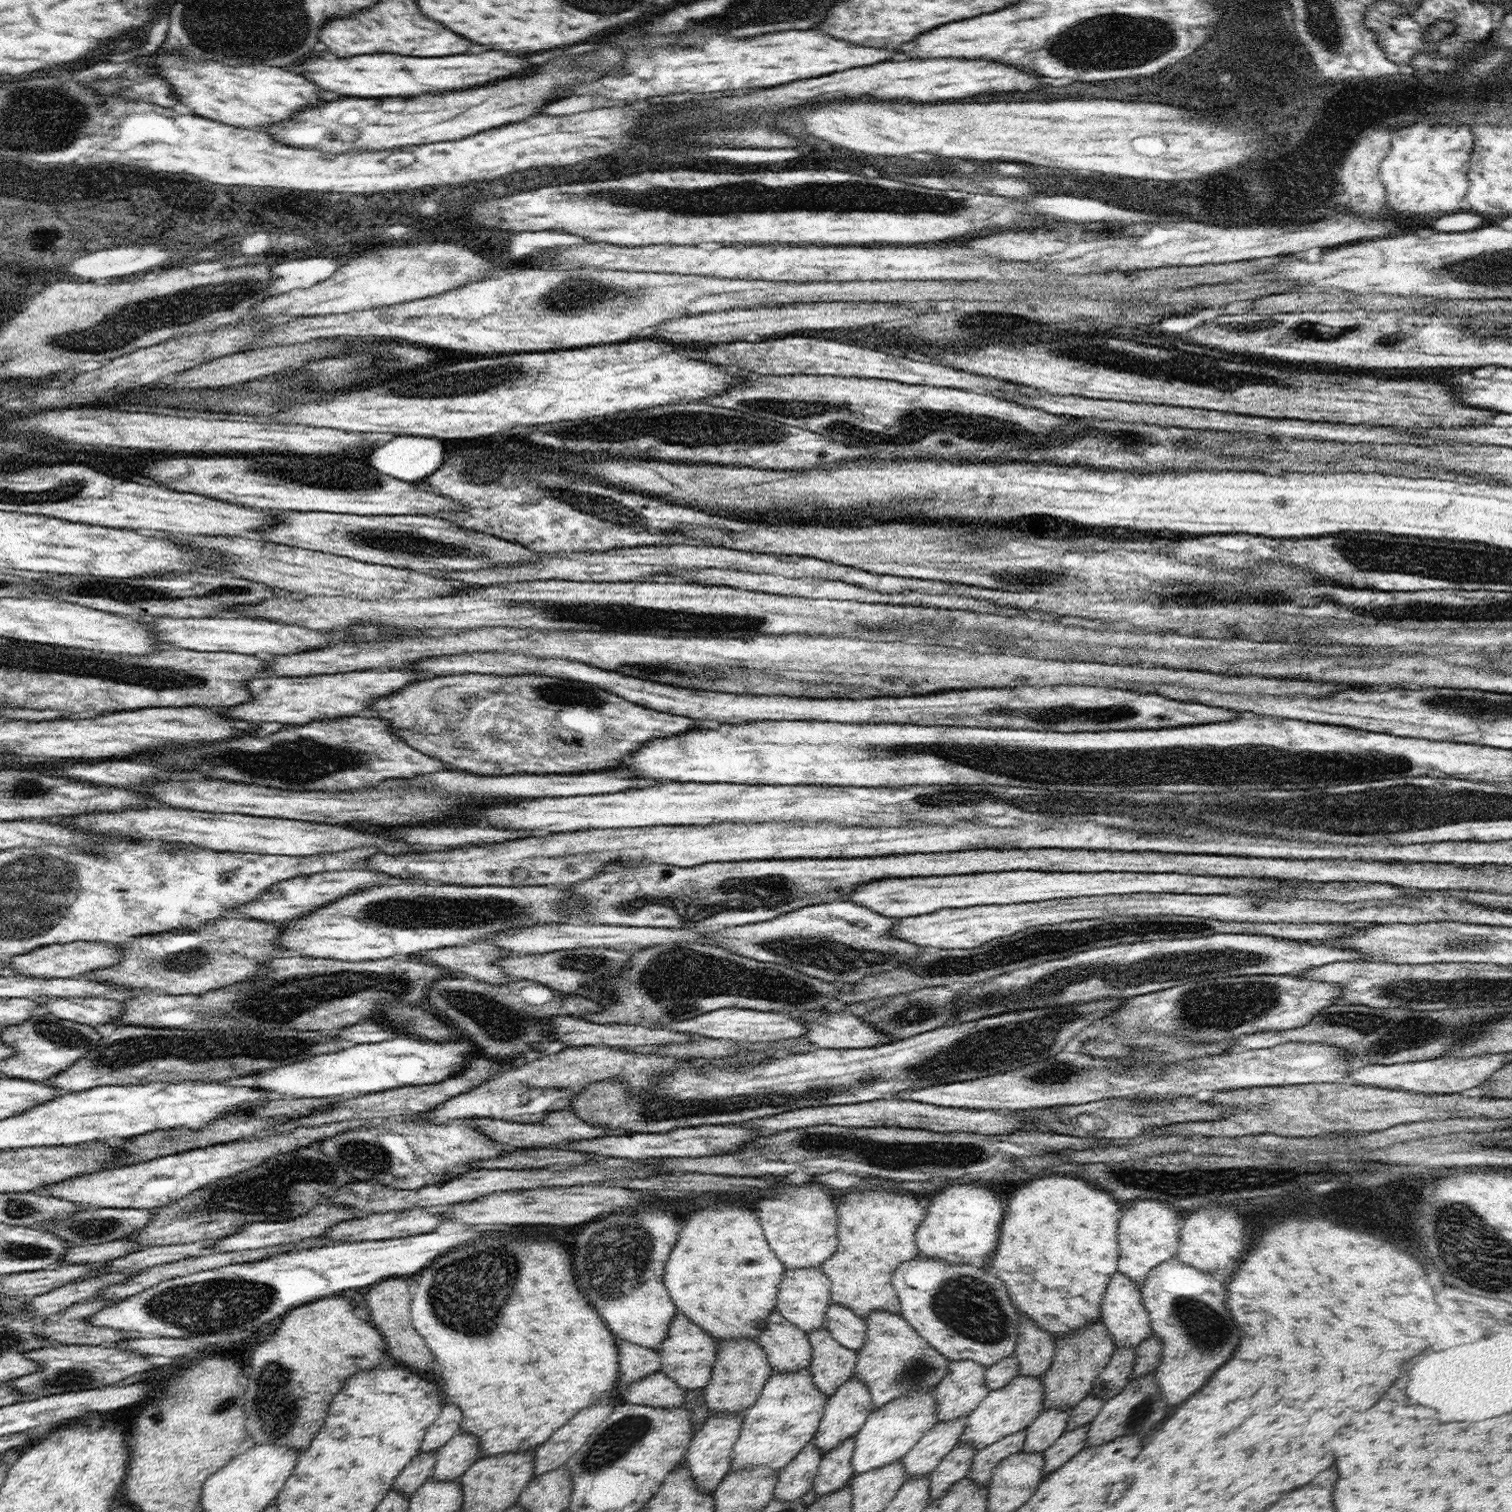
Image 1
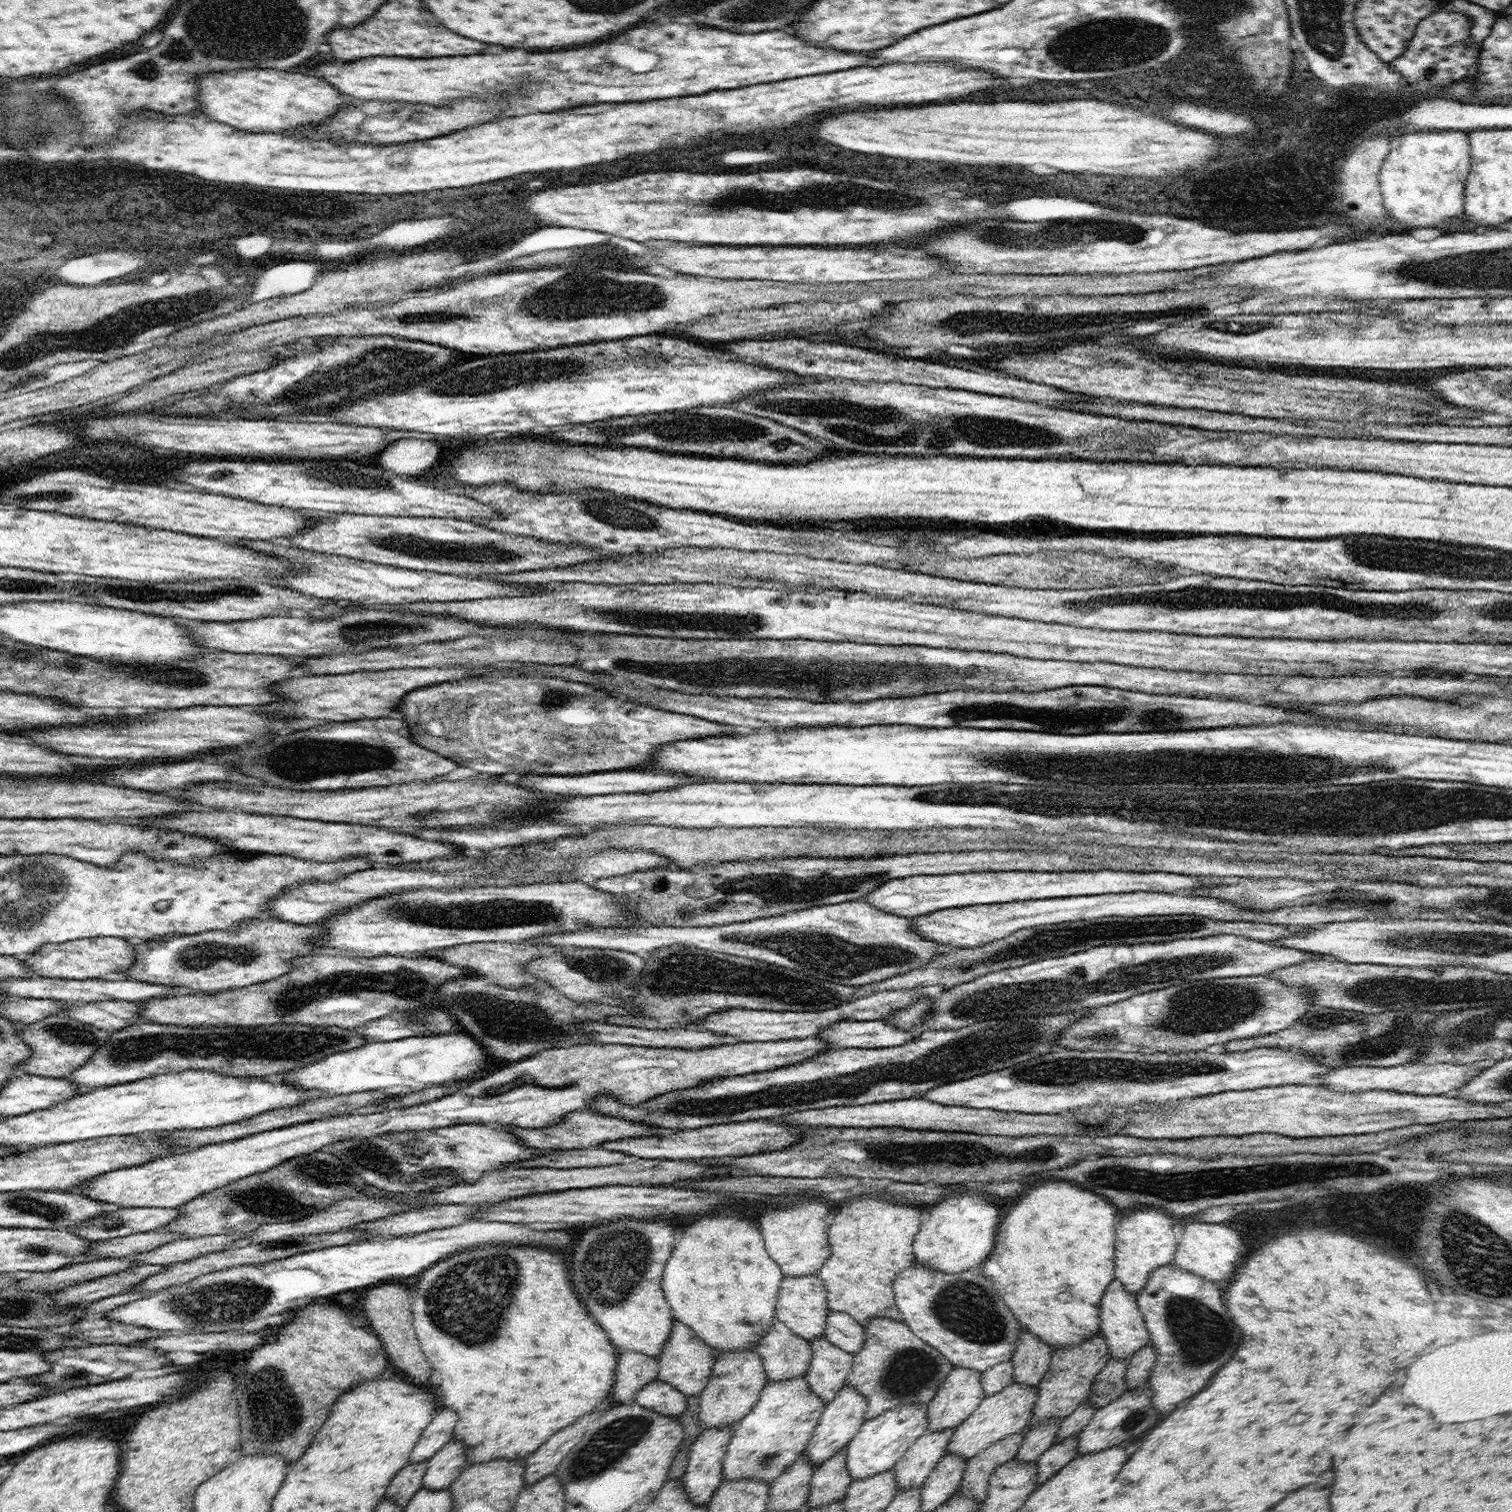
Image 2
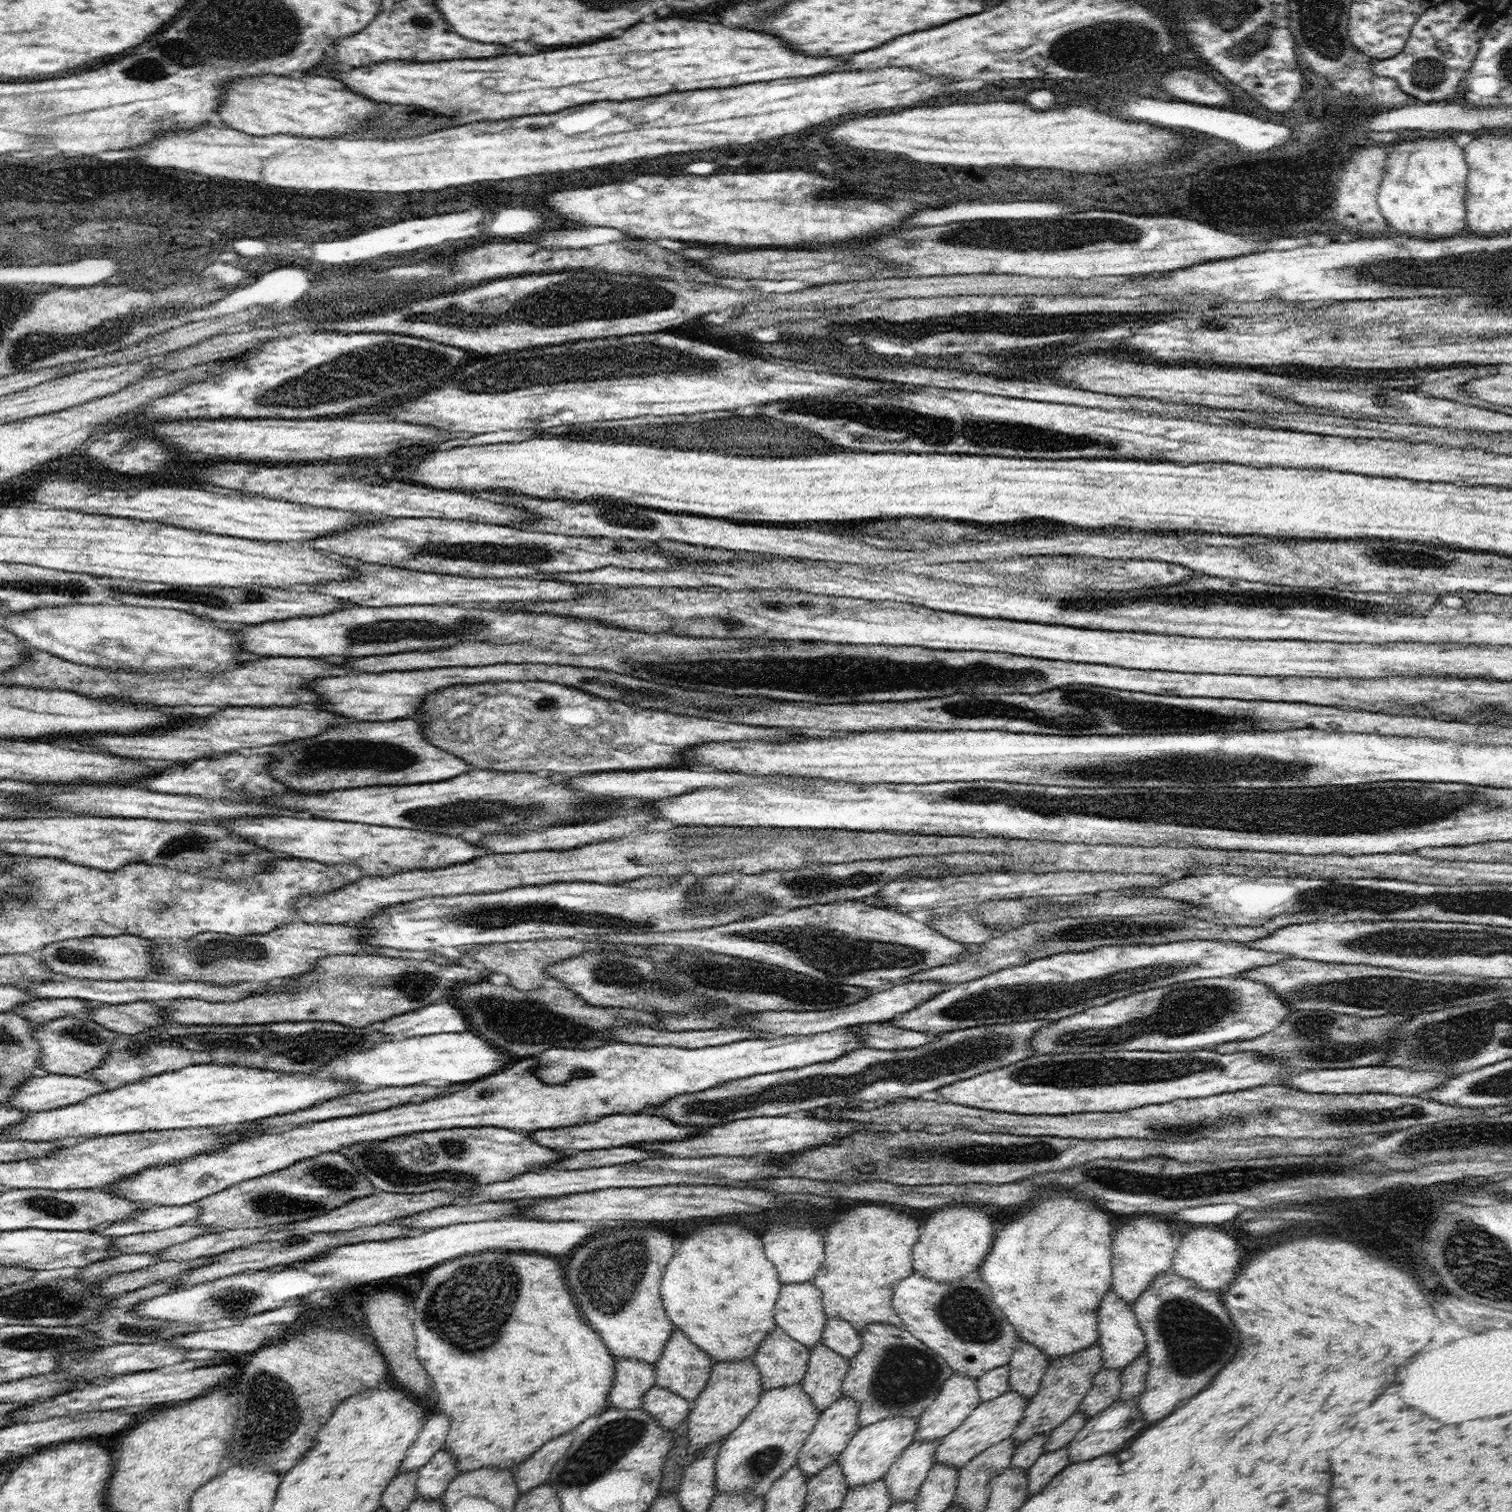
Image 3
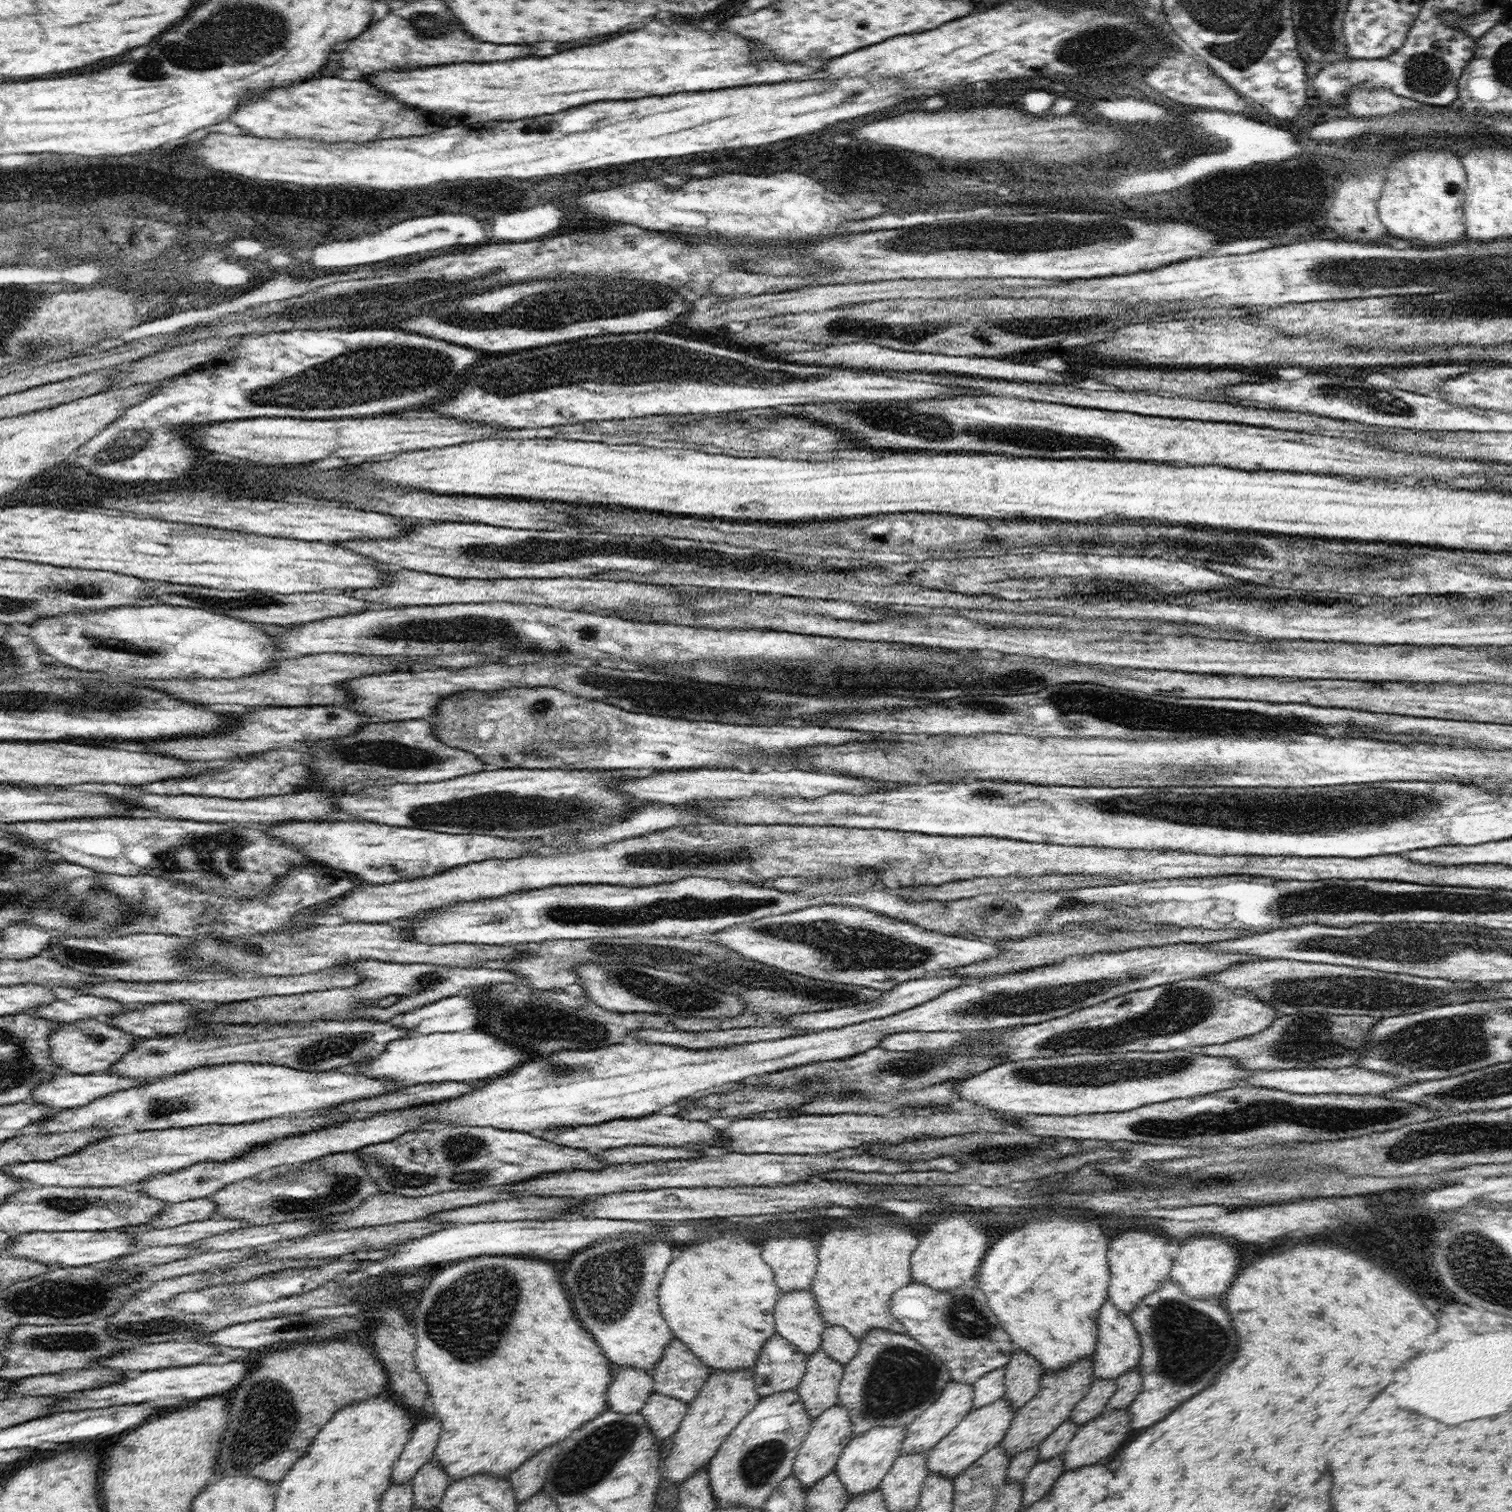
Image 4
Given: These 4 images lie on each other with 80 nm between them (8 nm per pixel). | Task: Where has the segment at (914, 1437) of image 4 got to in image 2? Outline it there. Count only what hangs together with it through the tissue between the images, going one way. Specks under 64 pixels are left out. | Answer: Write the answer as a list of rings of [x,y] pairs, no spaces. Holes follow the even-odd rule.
[[[953,1367],[928,1403],[929,1425],[925,1432],[957,1427],[978,1408],[986,1396],[981,1373],[966,1367]]]

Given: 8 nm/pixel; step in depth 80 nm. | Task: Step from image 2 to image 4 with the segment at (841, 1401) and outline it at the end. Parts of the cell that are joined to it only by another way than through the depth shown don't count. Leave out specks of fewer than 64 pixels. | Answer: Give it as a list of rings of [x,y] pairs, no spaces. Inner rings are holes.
[[[836,1404],[812,1421],[808,1436],[798,1449],[794,1464],[794,1475],[806,1490],[813,1487],[823,1476],[835,1470],[835,1466],[846,1445],[853,1439],[853,1422],[848,1409]]]

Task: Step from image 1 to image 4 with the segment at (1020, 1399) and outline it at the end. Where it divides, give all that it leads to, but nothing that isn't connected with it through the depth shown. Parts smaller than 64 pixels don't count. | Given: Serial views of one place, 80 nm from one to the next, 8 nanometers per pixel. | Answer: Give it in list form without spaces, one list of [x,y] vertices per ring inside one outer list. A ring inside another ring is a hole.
[[[1006,1397],[999,1398],[986,1406],[972,1409],[938,1444],[927,1452],[929,1473],[946,1475],[954,1480],[970,1464],[976,1462],[985,1452],[1000,1444],[1006,1436],[1017,1408],[1011,1407]]]

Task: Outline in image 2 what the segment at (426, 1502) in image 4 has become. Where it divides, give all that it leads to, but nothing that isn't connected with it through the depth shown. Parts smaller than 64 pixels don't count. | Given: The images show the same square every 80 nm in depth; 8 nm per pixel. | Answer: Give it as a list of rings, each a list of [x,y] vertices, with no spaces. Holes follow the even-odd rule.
[[[448,1441],[427,1461],[423,1487],[432,1490],[449,1489],[469,1464],[467,1451],[465,1444],[460,1441]]]

